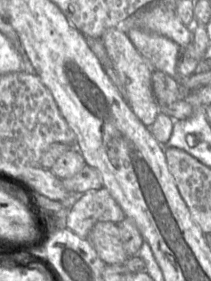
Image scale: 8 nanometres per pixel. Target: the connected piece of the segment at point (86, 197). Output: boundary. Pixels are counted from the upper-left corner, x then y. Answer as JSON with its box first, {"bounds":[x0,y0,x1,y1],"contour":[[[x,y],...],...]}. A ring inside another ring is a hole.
{"bounds":[65,189,126,238],"contour":[[[92,189],[79,195],[67,211],[65,227],[82,238],[86,238],[93,226],[100,221],[115,224],[126,215],[107,189]]]}

